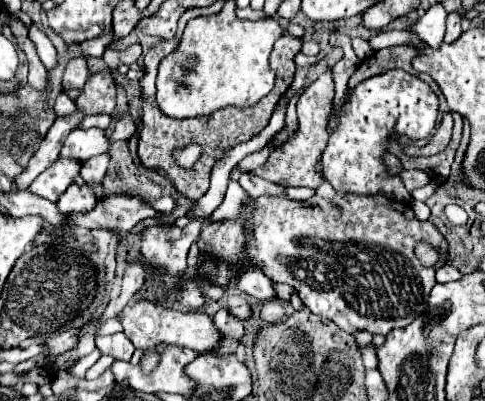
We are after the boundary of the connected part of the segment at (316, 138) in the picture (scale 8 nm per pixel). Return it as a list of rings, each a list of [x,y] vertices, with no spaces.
[[[331,72],[321,74],[297,100],[297,120],[299,120],[299,128],[295,130],[293,138],[283,144],[281,148],[273,150],[269,154],[269,158],[253,170],[255,176],[271,180],[275,184],[285,184],[285,186],[307,186],[307,188],[317,188],[323,182],[323,176],[317,172],[317,160],[321,150],[325,148],[325,142],[329,138],[327,132],[327,118],[329,118],[329,102],[333,100],[333,78]]]

